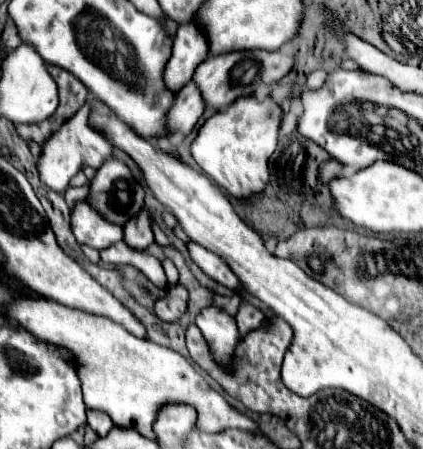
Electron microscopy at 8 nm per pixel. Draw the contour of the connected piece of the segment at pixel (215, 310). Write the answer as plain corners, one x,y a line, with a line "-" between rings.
205,307
199,315
195,325
201,329
205,341
215,351
215,359
219,363
229,363
233,355
233,347
239,341
235,317
219,307

